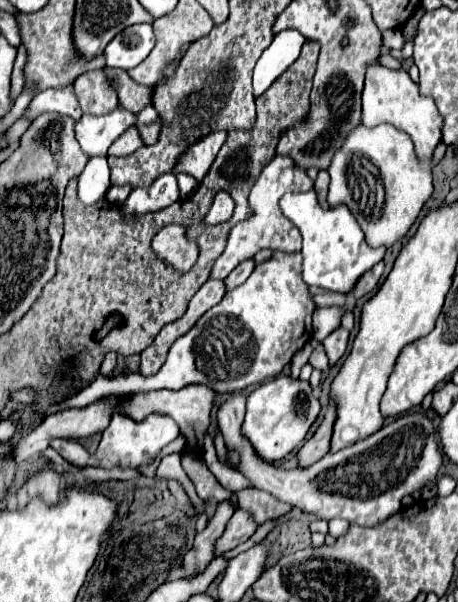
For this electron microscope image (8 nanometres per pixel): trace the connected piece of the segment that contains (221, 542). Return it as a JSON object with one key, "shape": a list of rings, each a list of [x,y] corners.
{"shape":[[[235,509],[235,515],[229,519],[225,533],[215,541],[215,555],[223,555],[231,549],[235,549],[239,543],[247,541],[257,529],[257,523],[253,521],[253,517],[243,511],[243,509]]]}

